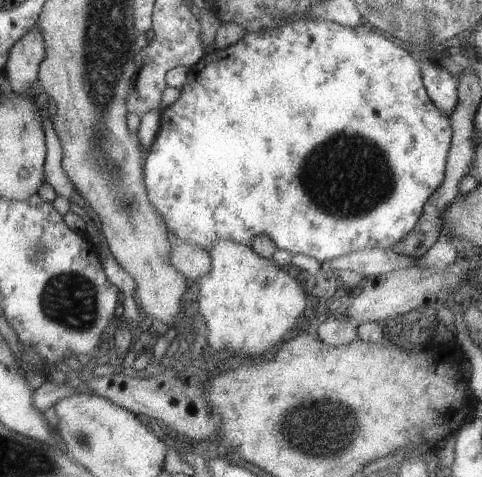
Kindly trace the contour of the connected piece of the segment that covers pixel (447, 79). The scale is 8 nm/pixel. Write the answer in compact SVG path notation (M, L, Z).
M429 60L420 63L420 72L426 95L433 100L435 108L449 118L457 102L456 76L448 66L437 66Z

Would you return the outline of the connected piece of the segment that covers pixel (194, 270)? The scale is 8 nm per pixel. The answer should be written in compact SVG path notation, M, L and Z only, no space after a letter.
M184 239L178 240L169 250L169 262L189 283L199 282L199 278L211 270L208 251L195 244L187 244Z

